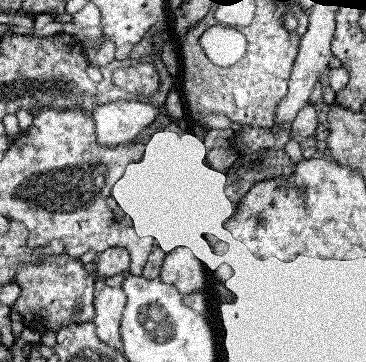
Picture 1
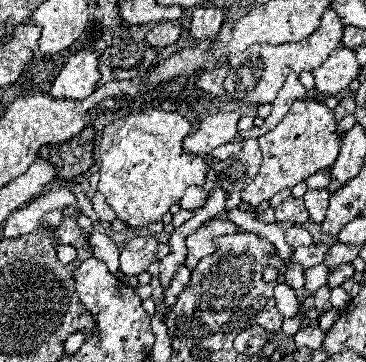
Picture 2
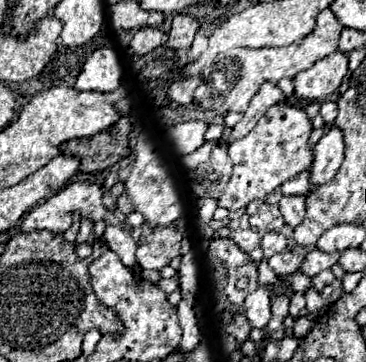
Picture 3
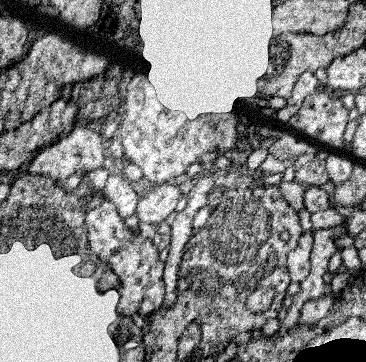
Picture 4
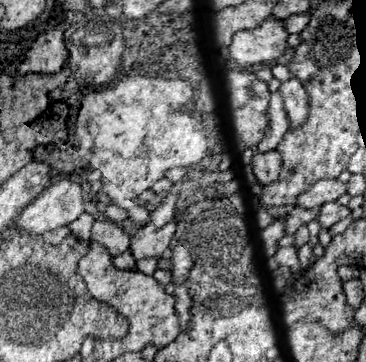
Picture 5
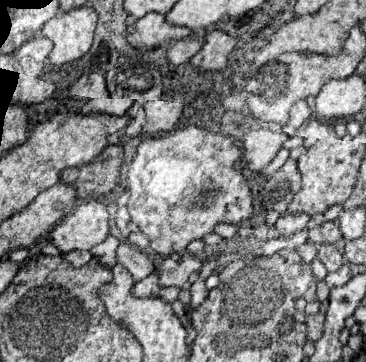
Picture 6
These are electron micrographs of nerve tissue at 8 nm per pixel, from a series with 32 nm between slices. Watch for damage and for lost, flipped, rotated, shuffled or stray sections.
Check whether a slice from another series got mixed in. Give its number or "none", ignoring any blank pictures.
1

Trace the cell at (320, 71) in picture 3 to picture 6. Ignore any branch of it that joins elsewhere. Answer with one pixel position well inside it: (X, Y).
(340, 98)

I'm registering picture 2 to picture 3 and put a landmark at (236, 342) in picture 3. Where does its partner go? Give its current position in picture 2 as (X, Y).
(267, 333)

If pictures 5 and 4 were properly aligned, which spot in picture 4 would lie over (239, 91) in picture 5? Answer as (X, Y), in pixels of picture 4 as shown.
(322, 116)

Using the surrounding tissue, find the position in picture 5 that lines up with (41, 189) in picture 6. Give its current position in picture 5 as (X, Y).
(10, 172)

